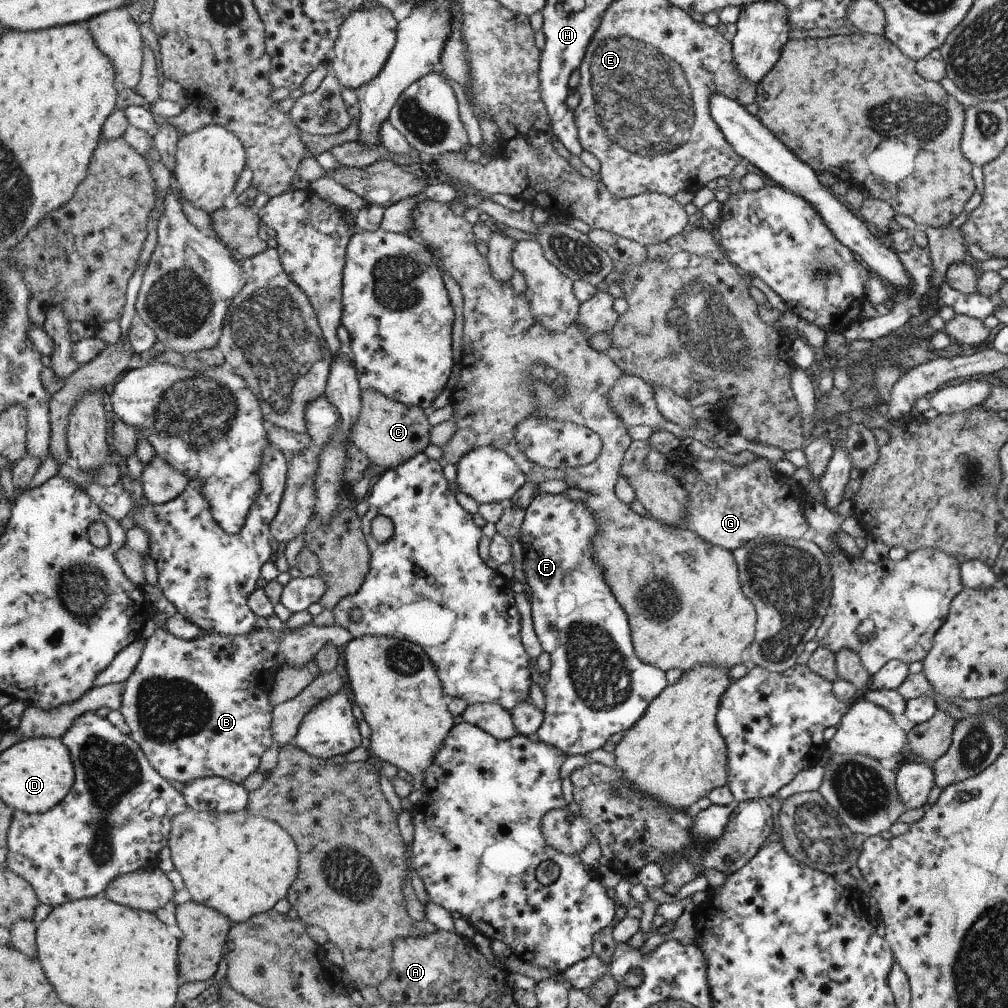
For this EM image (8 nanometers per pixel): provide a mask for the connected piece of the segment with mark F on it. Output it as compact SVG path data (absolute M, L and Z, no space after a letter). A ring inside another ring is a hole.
M538 493L525 510L525 517L521 525L519 538L523 550L523 570L525 578L529 586L529 601L531 615L533 618L533 627L541 642L543 652L548 652L551 656L551 668L548 673L548 683L546 684L545 709L543 710L543 723L537 730L535 737L546 744L555 746L560 752L567 756L575 754L586 754L590 751L602 749L604 743L617 732L630 730L632 726L647 712L647 708L664 690L667 688L666 673L654 665L649 665L639 658L634 647L634 639L630 636L630 620L628 620L627 612L622 605L615 599L614 593L611 591L610 585L606 581L604 569L595 561L595 536L599 535L599 520L595 513L591 511L582 501L572 501L564 493Z

